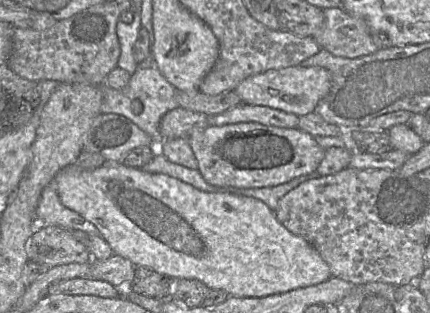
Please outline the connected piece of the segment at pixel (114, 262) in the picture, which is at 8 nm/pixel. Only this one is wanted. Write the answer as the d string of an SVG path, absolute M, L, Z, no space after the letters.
M114 254L107 260L91 260L90 262L89 277L77 277L77 278L92 278L95 280L102 280L115 286L119 291L122 289L129 289L131 282L134 278L136 266L128 259Z

